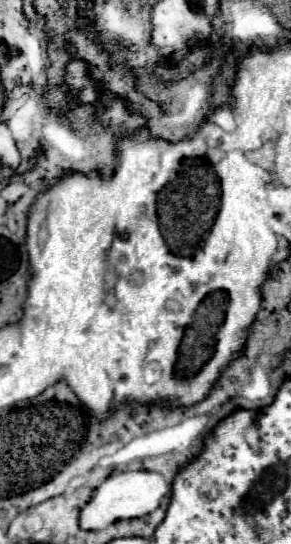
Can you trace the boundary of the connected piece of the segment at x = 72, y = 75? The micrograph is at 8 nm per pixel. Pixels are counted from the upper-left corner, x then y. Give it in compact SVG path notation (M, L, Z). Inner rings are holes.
M73 59L67 67L67 79L65 79L67 87L69 87L69 95L79 97L83 103L95 103L99 99L99 91L95 87L95 83L89 81L87 75L87 63Z

